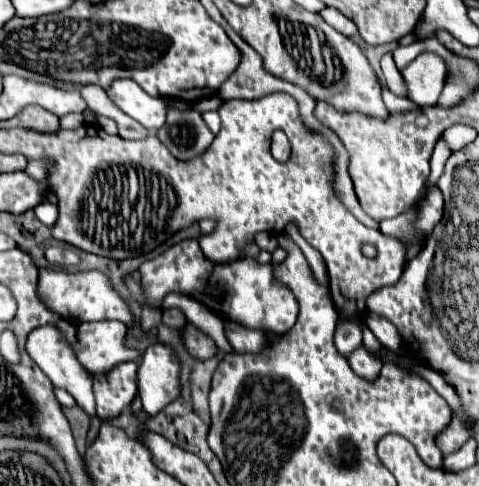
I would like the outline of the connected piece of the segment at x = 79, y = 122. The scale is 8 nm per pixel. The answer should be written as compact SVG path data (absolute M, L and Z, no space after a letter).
M66 114L60 118L60 128L64 128L64 130L78 130L80 126L84 126L82 114Z

